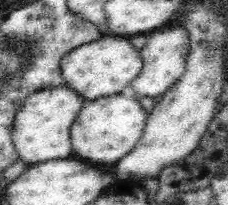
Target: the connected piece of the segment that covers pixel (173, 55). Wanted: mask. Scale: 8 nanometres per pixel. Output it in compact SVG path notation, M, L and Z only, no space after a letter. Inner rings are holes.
M170 23L146 34L146 37L147 42L139 51L143 61L142 71L132 80L127 93L137 100L143 97L156 100L184 75L187 56L191 48L190 34L184 27Z

